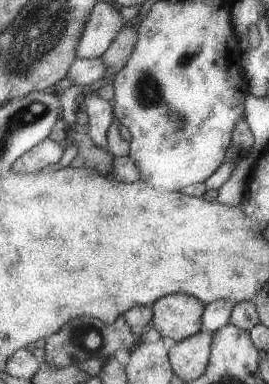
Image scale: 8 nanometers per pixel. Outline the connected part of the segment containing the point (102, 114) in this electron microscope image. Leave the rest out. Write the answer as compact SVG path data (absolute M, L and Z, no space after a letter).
M86 92L79 98L77 107L83 109L88 116L88 135L91 142L102 151L107 150L106 131L114 122L110 101L102 100Z

